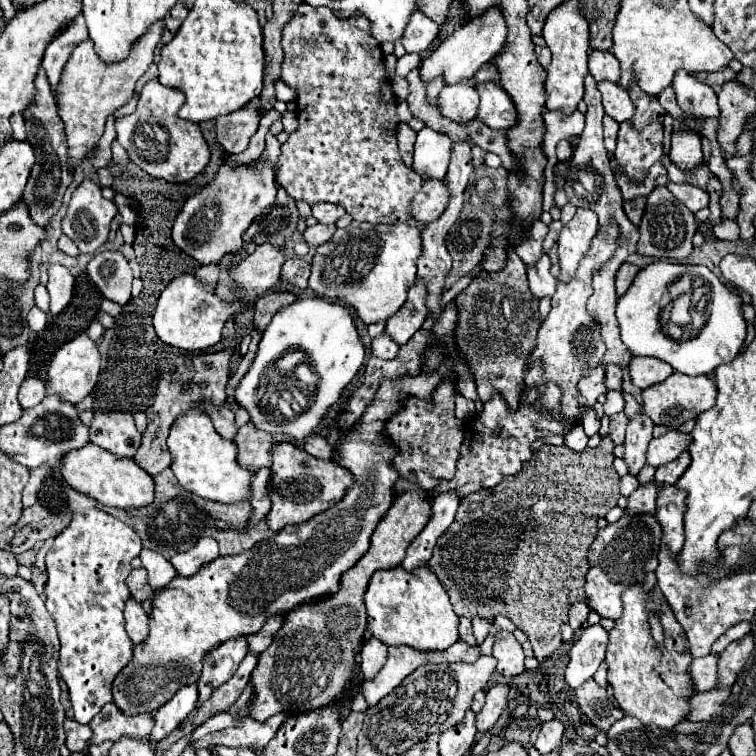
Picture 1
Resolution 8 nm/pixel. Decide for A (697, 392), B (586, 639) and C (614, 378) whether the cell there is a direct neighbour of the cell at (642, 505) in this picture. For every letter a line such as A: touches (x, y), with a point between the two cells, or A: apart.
A: apart
B: apart
C: apart

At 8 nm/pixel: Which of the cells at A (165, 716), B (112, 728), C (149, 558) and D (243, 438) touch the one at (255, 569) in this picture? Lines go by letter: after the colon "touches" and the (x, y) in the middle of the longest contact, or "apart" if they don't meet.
A: touches (173, 696)
B: touches (129, 714)
C: touches (168, 583)
D: apart

